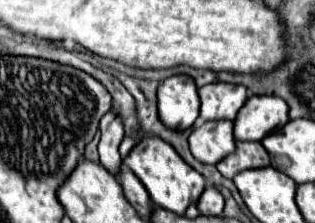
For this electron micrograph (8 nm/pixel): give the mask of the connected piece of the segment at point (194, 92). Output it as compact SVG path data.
M174 75L158 87L158 115L170 129L190 129L200 113L198 87L188 75Z

